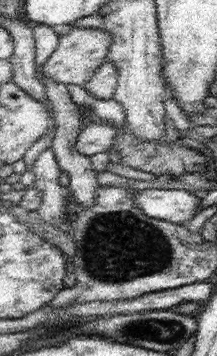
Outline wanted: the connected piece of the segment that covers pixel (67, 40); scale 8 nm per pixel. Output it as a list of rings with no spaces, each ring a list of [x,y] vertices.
[[[76,25],[69,28],[68,32],[60,34],[60,41],[56,51],[43,66],[42,76],[48,75],[62,84],[78,84],[86,86],[95,72],[105,63],[106,55],[112,45],[112,34],[106,30],[80,28]]]

